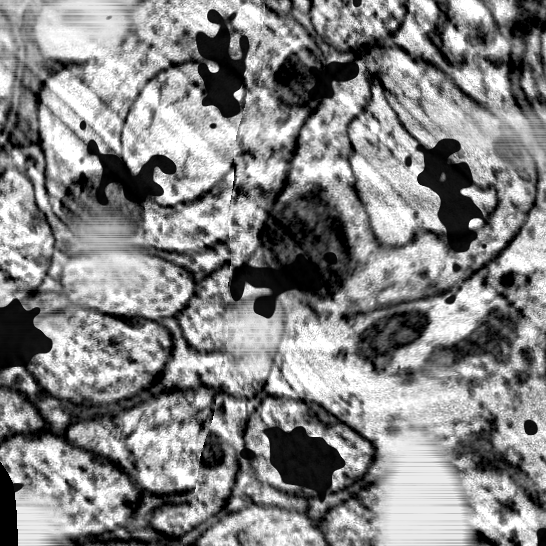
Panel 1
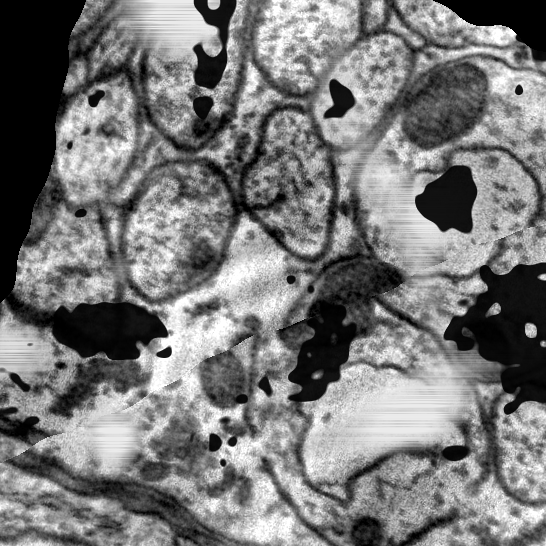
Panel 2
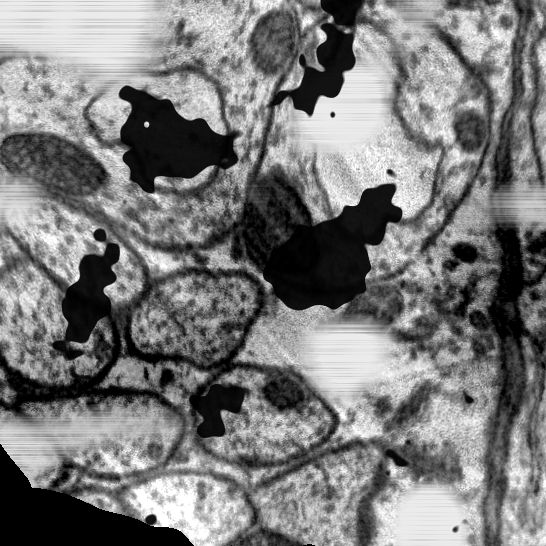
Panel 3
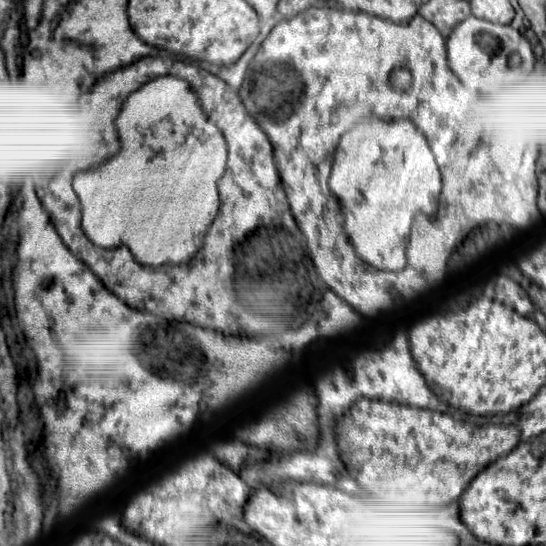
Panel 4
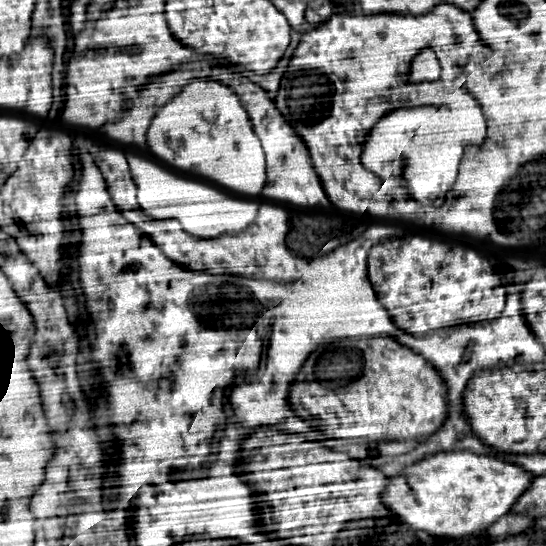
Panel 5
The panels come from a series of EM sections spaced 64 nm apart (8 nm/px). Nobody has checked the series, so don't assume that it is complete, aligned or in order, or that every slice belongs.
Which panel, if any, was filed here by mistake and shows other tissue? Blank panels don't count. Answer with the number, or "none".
none

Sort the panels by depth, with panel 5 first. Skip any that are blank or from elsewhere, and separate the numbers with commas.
5, 4, 3, 2, 1

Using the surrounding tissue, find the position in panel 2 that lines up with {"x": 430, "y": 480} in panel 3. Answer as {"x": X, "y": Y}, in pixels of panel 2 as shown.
{"x": 63, "y": 375}

